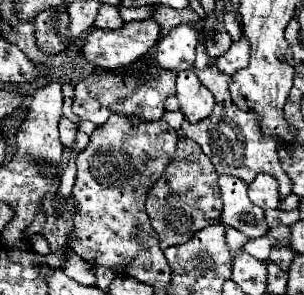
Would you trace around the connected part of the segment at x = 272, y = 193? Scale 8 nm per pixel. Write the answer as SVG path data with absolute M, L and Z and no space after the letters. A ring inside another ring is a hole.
M269 174L257 176L249 184L249 198L253 204L257 204L263 210L269 208L279 208L279 190L277 190L277 180Z

